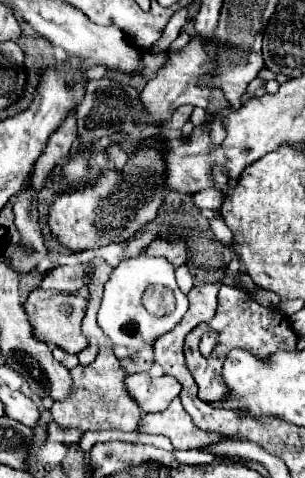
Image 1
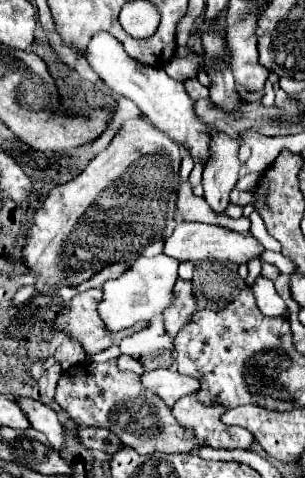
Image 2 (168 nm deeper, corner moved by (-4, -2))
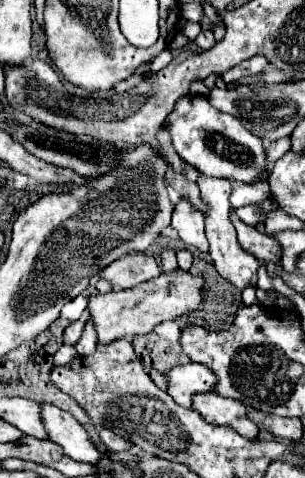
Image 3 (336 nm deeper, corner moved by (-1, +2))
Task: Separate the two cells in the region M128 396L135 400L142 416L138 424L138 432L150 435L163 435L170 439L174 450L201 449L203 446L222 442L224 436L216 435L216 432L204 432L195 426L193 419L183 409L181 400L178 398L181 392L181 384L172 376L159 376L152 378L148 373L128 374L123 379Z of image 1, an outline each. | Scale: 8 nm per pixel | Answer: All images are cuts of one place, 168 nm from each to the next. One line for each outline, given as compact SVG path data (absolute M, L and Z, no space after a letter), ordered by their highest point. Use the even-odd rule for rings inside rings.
M148 373L125 375L123 384L142 413L163 412L174 398L179 397L182 389L172 376L152 378Z
M174 398L163 412L142 413L138 432L166 436L177 451L201 449L203 446L222 442L225 438L216 435L216 432L204 432L197 428L191 416L183 409L179 398Z

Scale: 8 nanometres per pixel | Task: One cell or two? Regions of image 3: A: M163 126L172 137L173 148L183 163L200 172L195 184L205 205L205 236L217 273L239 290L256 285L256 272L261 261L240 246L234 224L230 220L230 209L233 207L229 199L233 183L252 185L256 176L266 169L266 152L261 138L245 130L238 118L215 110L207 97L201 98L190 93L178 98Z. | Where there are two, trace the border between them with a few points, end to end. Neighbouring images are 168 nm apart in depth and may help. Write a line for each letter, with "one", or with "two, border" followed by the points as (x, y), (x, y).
A: two, border (200, 173), (213, 177), (227, 178), (232, 183)

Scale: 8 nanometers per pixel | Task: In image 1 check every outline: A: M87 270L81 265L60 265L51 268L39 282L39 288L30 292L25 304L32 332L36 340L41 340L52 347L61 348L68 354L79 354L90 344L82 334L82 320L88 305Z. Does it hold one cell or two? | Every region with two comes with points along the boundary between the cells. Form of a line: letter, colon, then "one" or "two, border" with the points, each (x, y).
A: two, border (84, 287), (82, 286), (71, 292), (39, 288)

